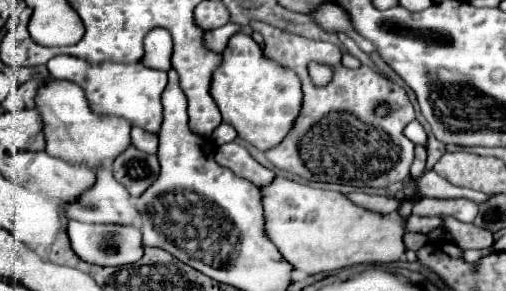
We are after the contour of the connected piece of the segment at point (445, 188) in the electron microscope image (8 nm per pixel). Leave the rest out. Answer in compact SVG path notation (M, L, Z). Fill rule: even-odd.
M427 171L417 181L417 189L423 193L423 197L445 197L445 199L447 197L465 197L465 199L471 199L471 201L485 201L485 199L489 199L489 195L485 195L485 193L451 185L443 177L435 175L435 171Z

